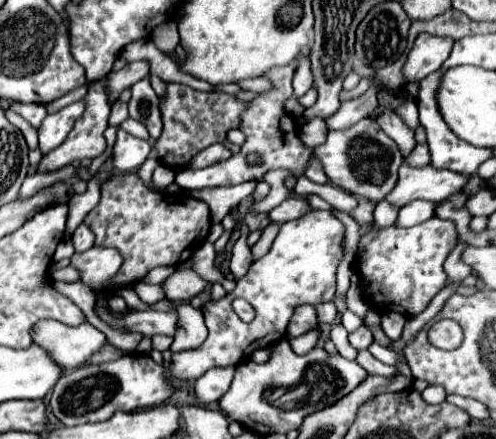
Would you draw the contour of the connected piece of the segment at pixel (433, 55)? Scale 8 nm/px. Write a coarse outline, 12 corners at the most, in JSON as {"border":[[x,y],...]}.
{"border":[[421,33],[403,65],[419,83],[449,57],[453,41]]}

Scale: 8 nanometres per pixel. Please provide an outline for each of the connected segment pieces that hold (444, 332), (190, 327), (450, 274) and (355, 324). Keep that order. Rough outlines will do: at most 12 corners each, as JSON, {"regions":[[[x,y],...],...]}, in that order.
{"regions":[[[457,321],[431,325],[429,341],[441,349],[455,349],[463,341]],[[191,303],[175,307],[179,329],[171,351],[195,349],[207,337],[203,313]],[[459,241],[445,261],[445,285],[461,283],[471,267],[461,261],[465,243]],[[347,309],[342,314],[341,324],[348,333],[358,329],[363,321]]]}

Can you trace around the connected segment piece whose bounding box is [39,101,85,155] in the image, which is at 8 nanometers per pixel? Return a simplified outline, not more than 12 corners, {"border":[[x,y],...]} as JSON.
{"border":[[75,101],[43,119],[39,149],[43,155],[65,141],[83,115]]}

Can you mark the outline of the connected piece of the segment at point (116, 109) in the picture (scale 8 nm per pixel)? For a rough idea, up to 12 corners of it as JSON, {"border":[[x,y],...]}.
{"border":[[117,99],[111,105],[109,125],[128,117],[128,104]]}

